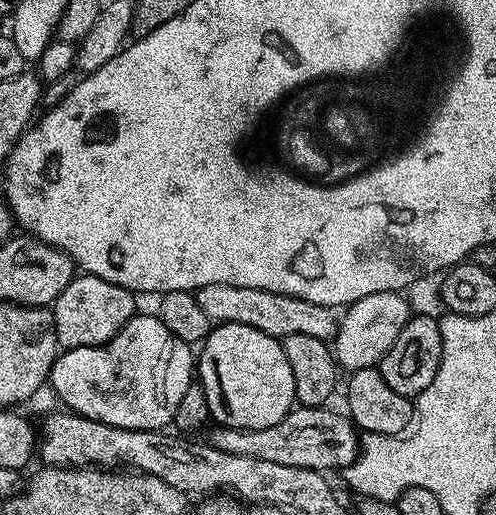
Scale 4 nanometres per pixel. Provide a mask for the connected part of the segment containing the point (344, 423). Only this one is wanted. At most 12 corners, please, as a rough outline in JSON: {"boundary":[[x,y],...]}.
{"boundary":[[294,407],[263,430],[214,427],[223,454],[324,473],[357,456],[344,411]]}

